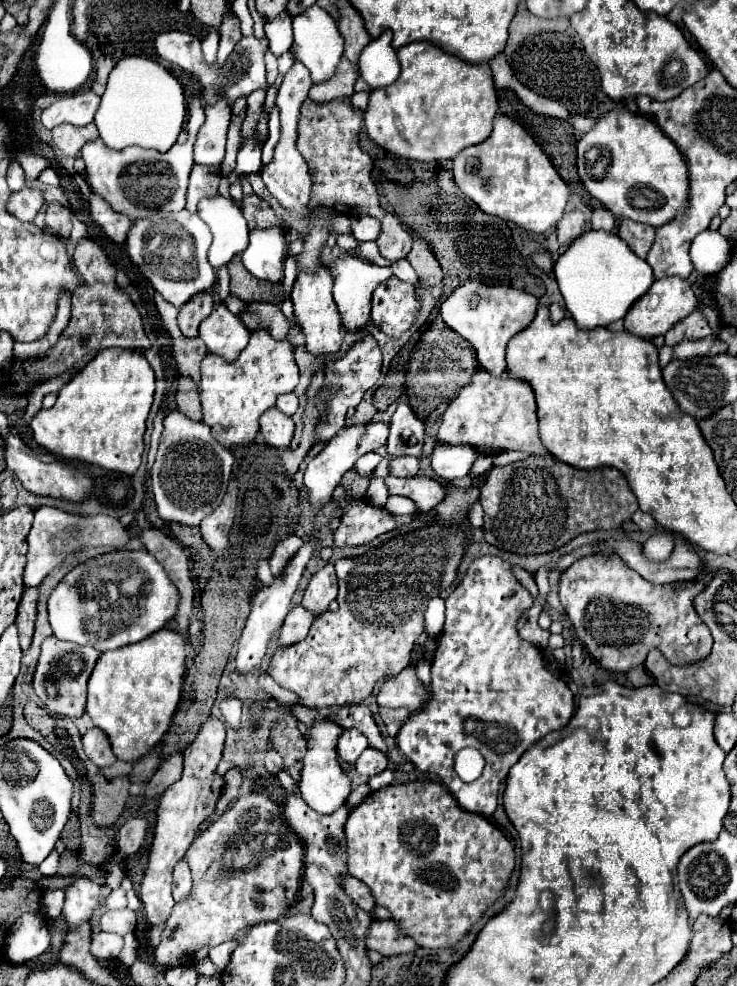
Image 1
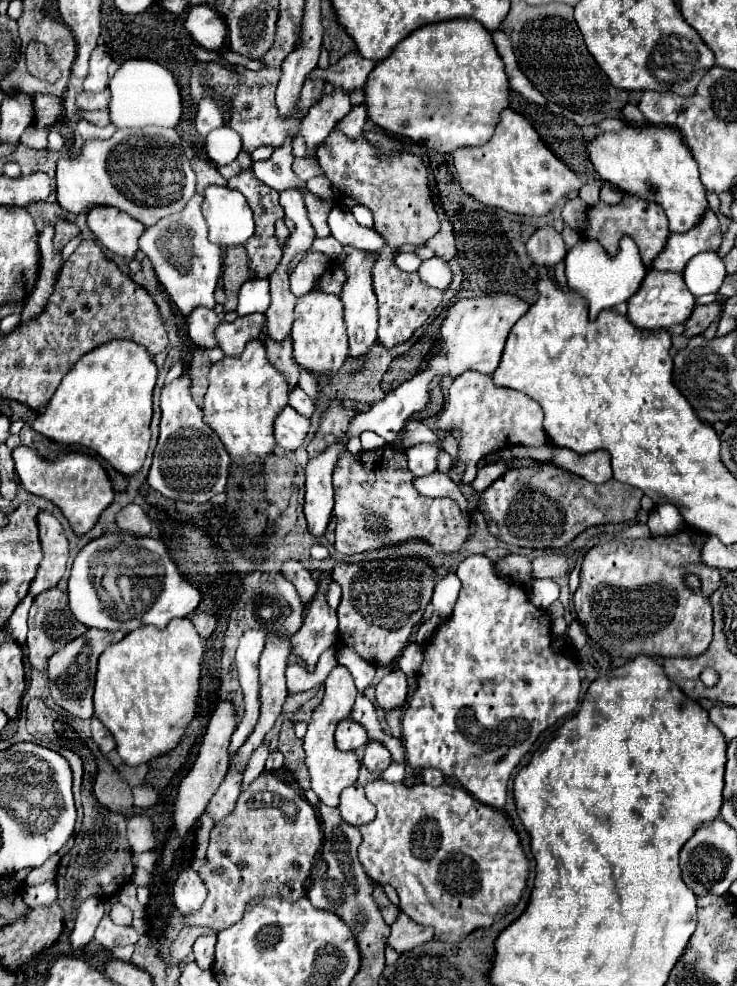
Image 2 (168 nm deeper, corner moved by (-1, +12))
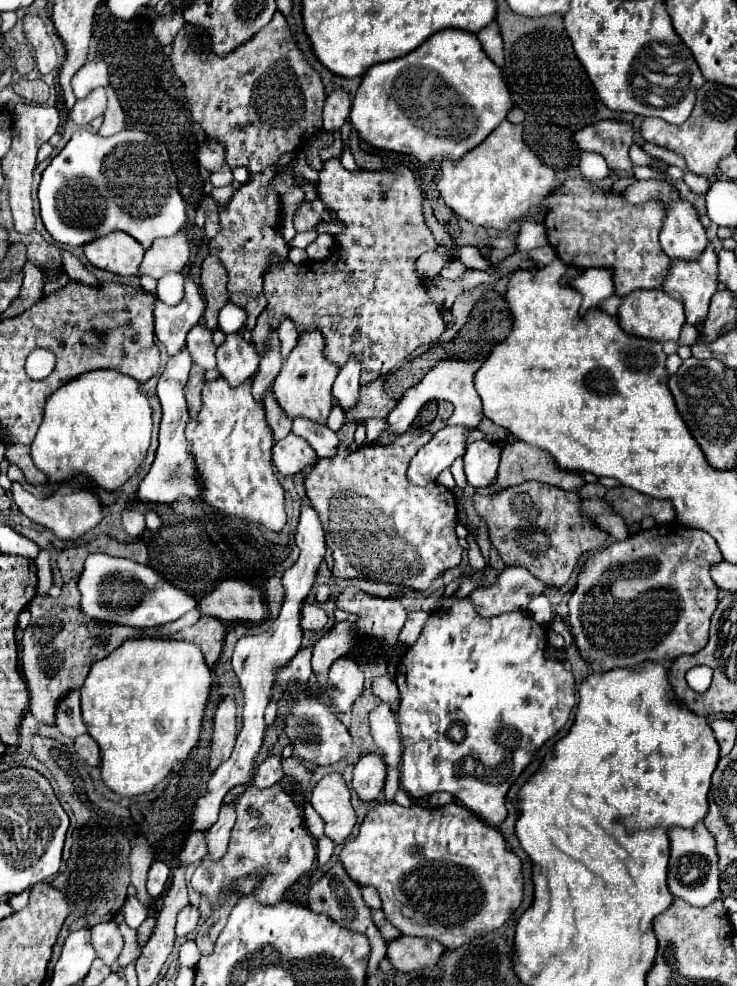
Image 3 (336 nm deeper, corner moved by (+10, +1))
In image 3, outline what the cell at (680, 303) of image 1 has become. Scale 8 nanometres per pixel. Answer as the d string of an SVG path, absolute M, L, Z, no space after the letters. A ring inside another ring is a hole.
M635 290L621 300L619 326L629 334L635 334L647 340L657 340L657 342L677 340L683 324L685 324L683 304L671 298L669 294L665 294L663 290Z

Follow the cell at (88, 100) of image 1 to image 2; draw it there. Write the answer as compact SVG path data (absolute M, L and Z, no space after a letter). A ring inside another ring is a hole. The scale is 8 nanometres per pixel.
M82 91L78 95L78 107L82 111L96 111L96 109L108 109L110 103L110 91L100 91L100 93L90 93L90 91Z

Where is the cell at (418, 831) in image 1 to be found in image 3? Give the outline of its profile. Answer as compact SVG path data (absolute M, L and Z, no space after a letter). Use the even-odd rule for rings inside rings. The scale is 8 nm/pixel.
M375 802L371 804L369 812L365 814L361 826L359 826L359 834L355 838L351 838L347 844L343 844L341 854L339 854L347 874L351 876L351 880L355 880L359 886L373 886L377 888L381 900L383 900L383 912L387 914L387 918L397 926L397 930L405 936L425 936L425 938L433 938L437 942L441 942L447 950L455 950L467 942L471 942L471 938L477 938L479 934L487 934L499 926L503 926L509 916L519 908L521 900L523 900L523 874L521 874L521 860L511 854L507 850L505 838L501 836L501 832L493 826L487 826L485 822L481 822L471 810L467 810L465 806L457 804L457 814L455 812L447 812L447 808L423 808L423 806L399 806L397 802Z

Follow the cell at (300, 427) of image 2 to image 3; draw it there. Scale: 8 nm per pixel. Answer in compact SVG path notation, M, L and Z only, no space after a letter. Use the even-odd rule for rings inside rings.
M293 432L287 434L287 438L273 444L273 464L283 476L293 476L309 466L313 466L317 460L315 450L311 450L309 442L295 436Z

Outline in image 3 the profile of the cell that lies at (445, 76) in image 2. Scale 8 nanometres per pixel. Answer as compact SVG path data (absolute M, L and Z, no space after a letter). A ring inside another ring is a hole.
M443 30L427 38L419 50L405 54L403 58L371 66L371 70L367 70L361 78L349 120L357 128L359 136L375 148L401 152L419 158L419 162L441 162L447 158L459 160L479 146L505 120L511 106L513 100L501 70L485 56L477 36L463 30ZM407 112L419 112L419 126ZM429 120L443 120L443 136L433 134L435 124Z

